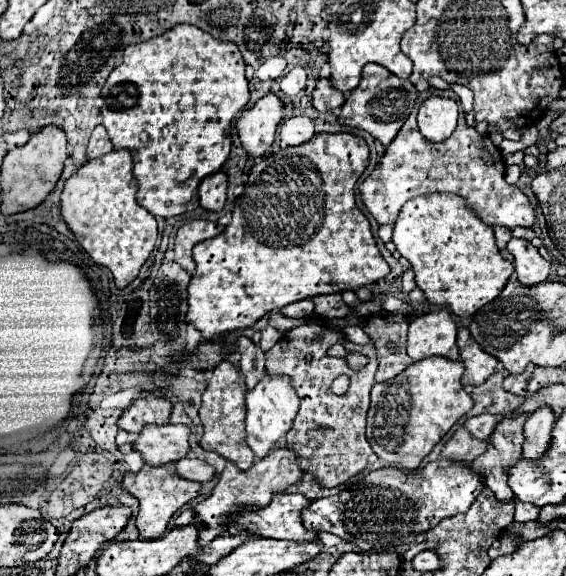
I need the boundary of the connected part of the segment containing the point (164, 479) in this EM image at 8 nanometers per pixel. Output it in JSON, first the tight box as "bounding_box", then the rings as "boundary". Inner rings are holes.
{"bounding_box":[122,463,202,539],"boundary":[[[174,463],[164,465],[164,467],[144,465],[138,473],[126,473],[122,487],[126,491],[130,491],[140,501],[140,513],[136,517],[136,527],[138,527],[138,531],[140,531],[140,535],[144,539],[156,539],[156,537],[160,537],[166,531],[170,517],[182,505],[186,505],[188,501],[196,499],[200,495],[200,491],[202,491],[202,485],[200,483],[178,477]]]}

